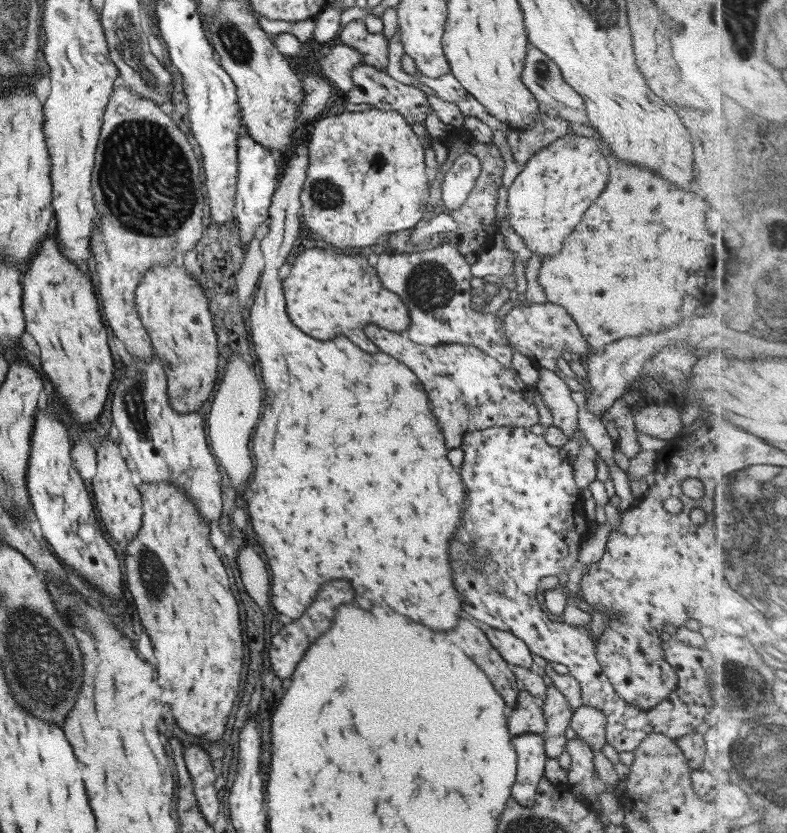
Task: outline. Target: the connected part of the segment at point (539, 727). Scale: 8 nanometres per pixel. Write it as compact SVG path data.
M520 688L517 705L507 718L509 733L513 736L534 733L542 735L546 730L546 721L542 707L526 689Z

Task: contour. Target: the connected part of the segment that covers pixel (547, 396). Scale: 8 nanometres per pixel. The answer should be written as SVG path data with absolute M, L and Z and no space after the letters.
M539 367L539 393L550 414L552 424L570 438L578 426L578 405L570 397L571 390L562 386L554 371Z

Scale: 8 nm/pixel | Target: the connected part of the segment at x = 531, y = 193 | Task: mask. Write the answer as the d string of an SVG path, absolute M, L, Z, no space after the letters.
M573 131L554 141L548 147L539 150L525 162L512 185L507 188L507 208L510 214L509 225L522 237L526 248L544 259L554 256L563 247L565 238L590 209L606 186L609 179L608 158L604 157L596 137L584 138Z

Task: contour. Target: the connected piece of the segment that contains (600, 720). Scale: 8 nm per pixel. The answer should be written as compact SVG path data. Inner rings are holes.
M582 705L574 710L569 724L586 744L589 744L592 752L601 751L605 745L605 716L601 710L591 706Z

